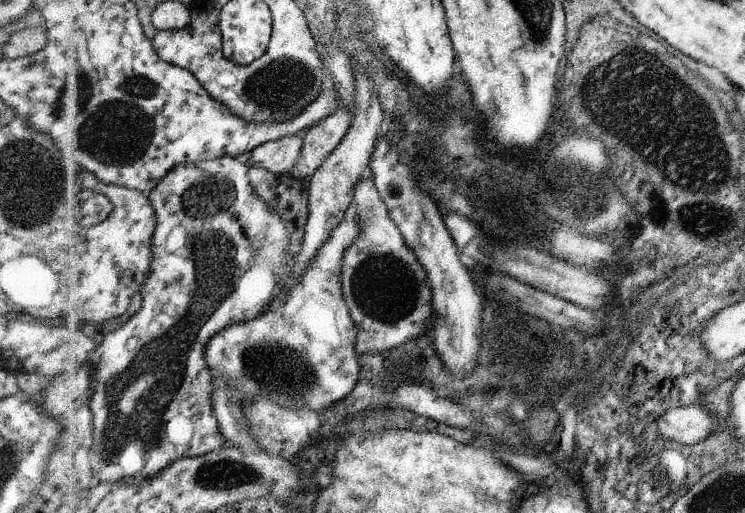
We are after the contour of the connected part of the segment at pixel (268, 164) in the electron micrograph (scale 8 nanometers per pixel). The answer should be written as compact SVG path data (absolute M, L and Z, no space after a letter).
M287 136L259 146L252 151L252 158L255 165L264 166L276 174L292 175L302 160L304 145L302 136Z

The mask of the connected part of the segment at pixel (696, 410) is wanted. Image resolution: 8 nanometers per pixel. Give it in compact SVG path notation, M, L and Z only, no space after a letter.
M700 404L688 408L672 408L658 420L658 430L678 444L698 444L716 428L716 416Z

